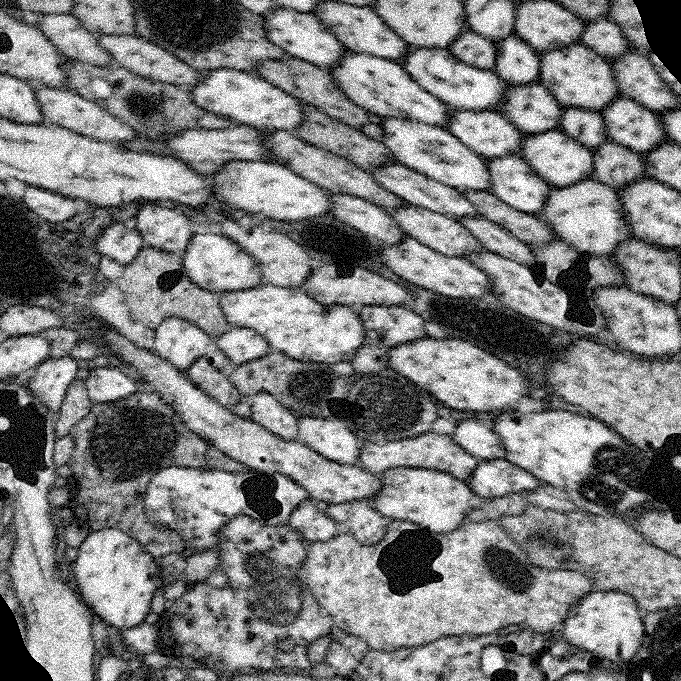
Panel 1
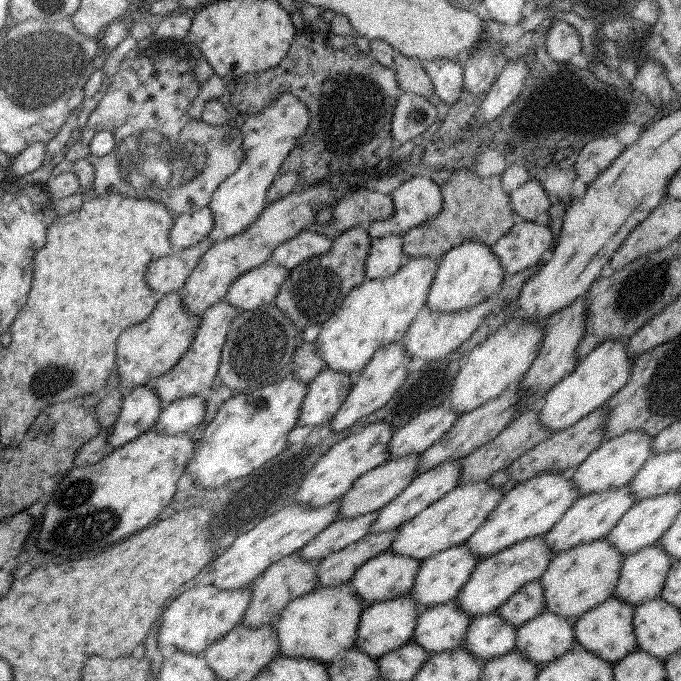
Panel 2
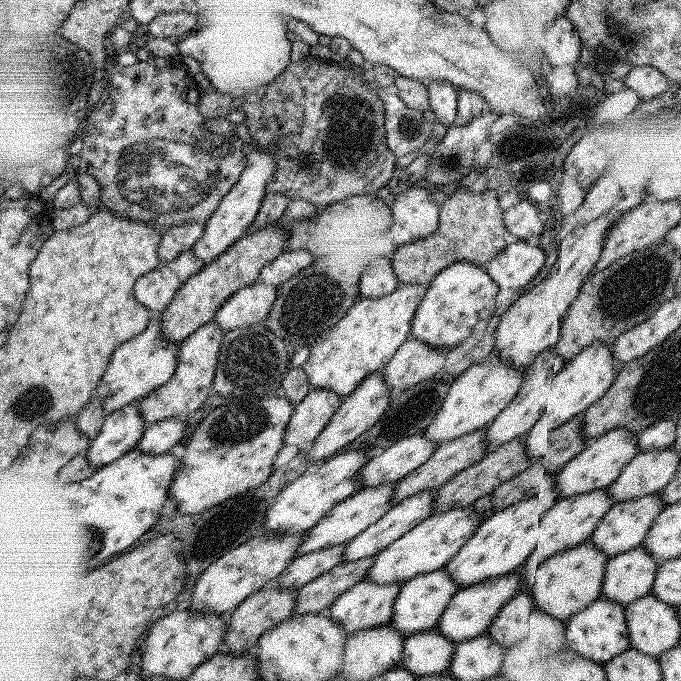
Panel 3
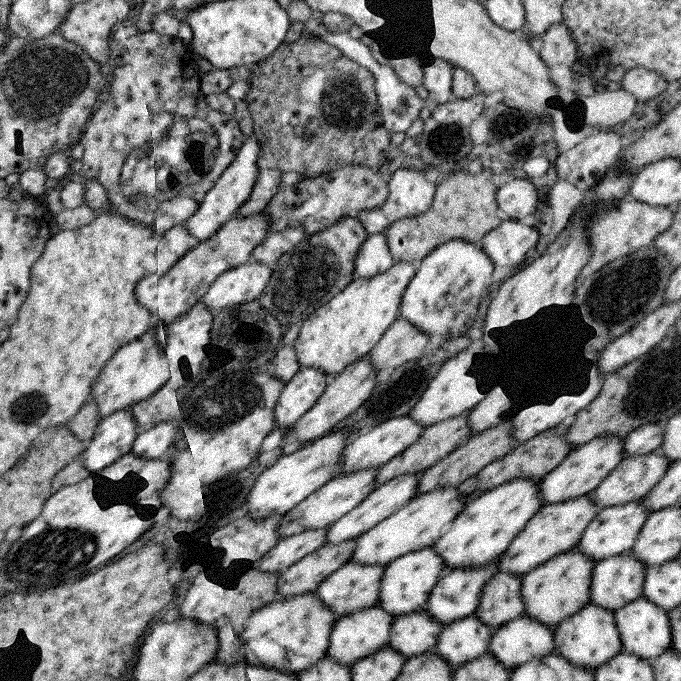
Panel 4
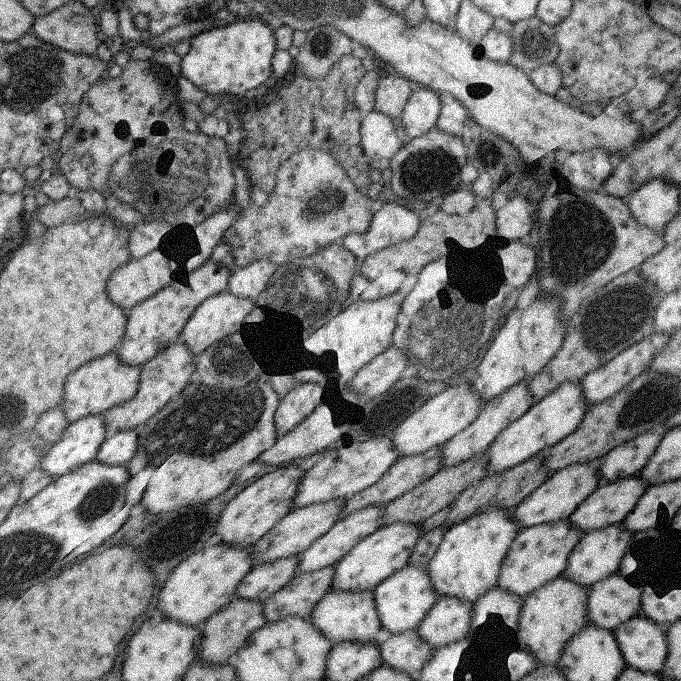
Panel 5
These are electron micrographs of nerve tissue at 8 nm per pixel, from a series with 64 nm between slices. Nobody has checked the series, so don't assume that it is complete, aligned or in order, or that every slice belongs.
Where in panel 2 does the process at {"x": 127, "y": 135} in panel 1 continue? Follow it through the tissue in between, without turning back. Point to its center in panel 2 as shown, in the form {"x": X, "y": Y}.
{"x": 665, "y": 225}

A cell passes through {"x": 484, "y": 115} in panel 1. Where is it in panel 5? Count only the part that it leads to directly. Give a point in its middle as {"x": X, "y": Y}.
{"x": 403, "y": 600}

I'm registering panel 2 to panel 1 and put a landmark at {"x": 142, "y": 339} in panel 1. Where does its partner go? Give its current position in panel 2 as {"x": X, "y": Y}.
{"x": 439, "y": 168}

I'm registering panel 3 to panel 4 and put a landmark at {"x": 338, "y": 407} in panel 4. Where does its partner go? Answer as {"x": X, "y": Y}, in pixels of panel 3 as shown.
{"x": 341, "y": 432}

